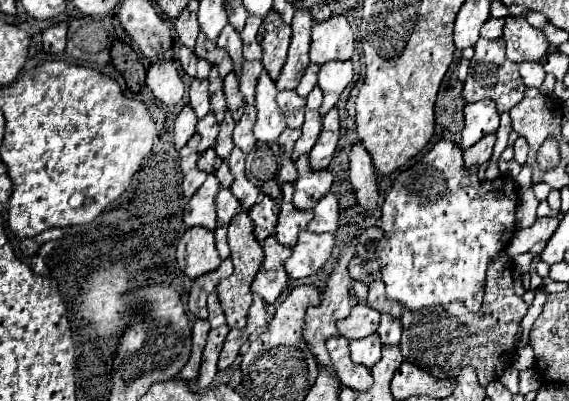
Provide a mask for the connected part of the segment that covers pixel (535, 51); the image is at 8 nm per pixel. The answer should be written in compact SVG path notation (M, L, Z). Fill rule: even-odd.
M503 17L503 39L507 43L507 57L515 63L541 61L549 47L543 31L531 27L525 17Z

